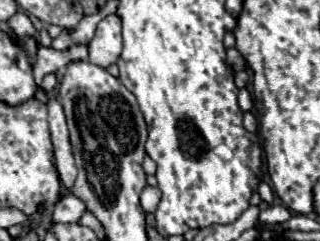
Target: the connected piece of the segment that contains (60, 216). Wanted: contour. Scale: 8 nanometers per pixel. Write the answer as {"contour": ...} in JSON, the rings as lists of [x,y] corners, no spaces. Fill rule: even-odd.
{"contour":[[[69,193],[69,195],[63,195],[57,201],[57,205],[53,209],[53,221],[57,221],[57,223],[77,223],[85,211],[87,211],[85,201],[75,197],[73,193]]]}

